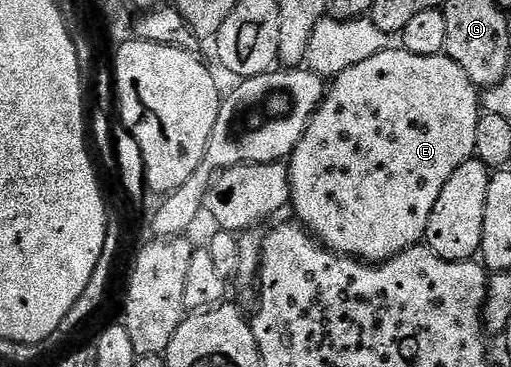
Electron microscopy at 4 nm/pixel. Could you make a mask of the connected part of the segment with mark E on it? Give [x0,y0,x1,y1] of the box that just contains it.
[288,48,463,264]

